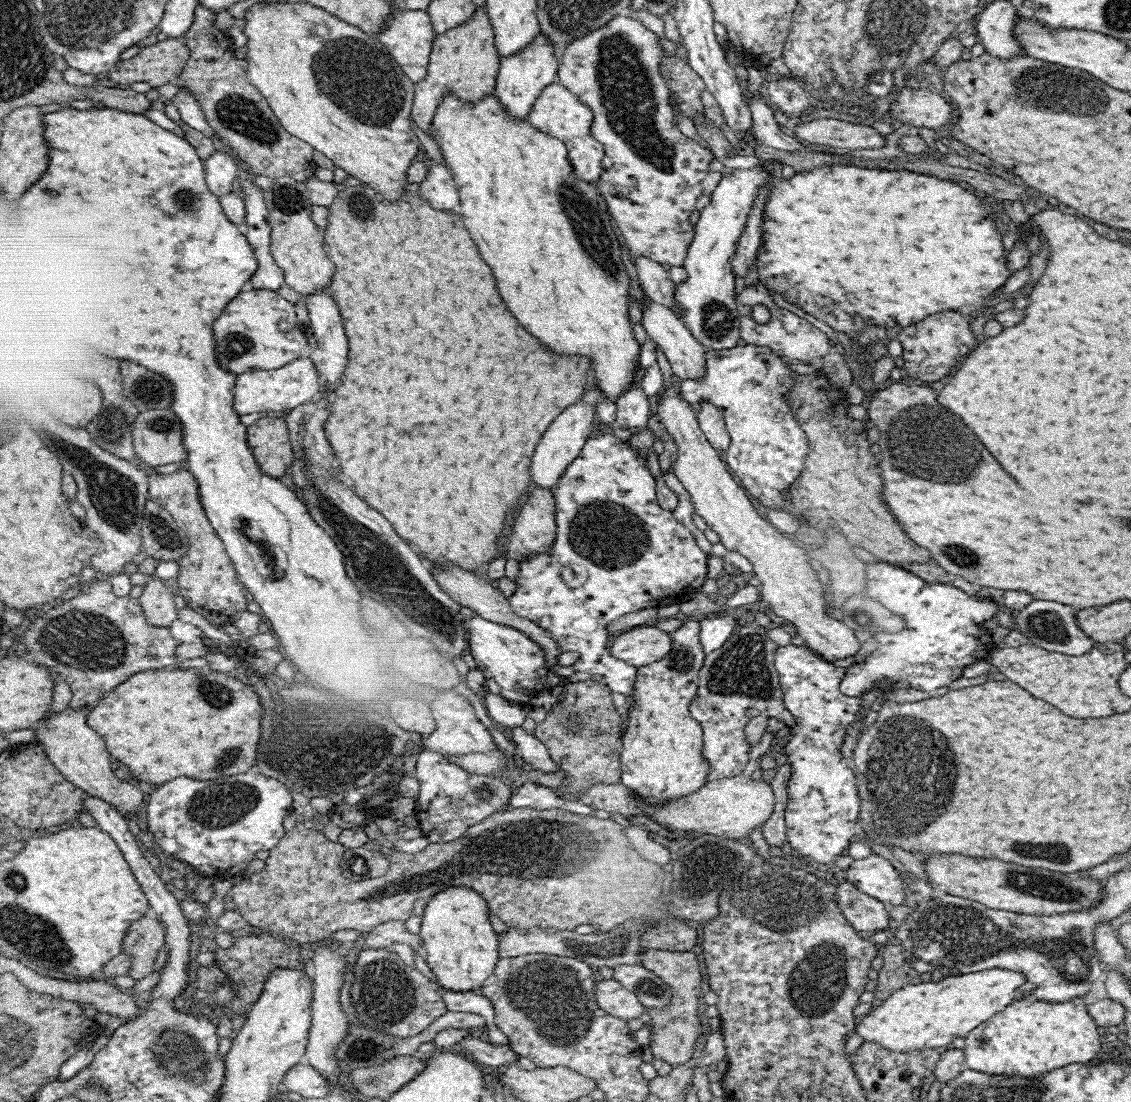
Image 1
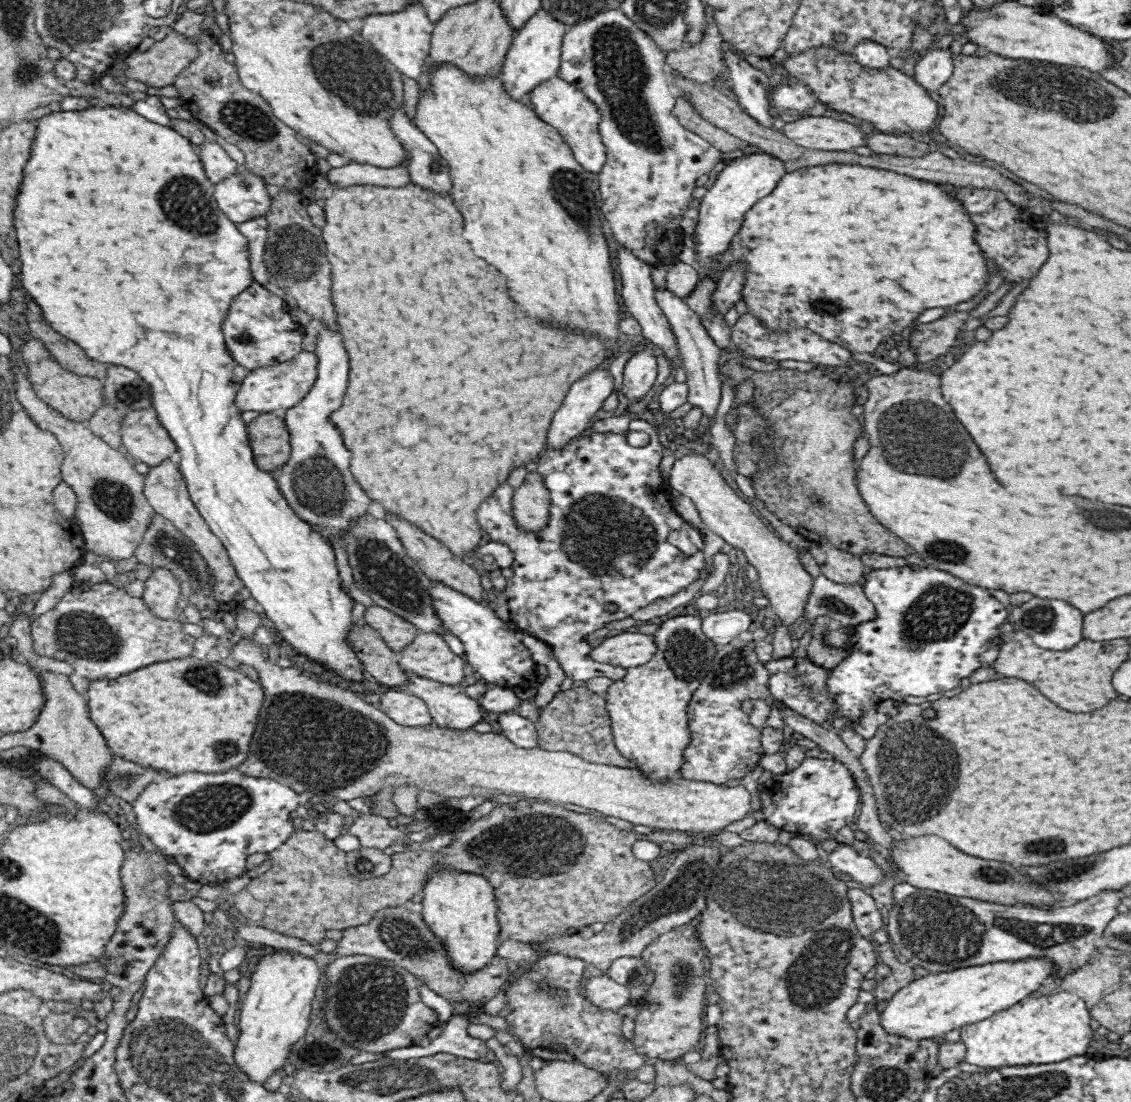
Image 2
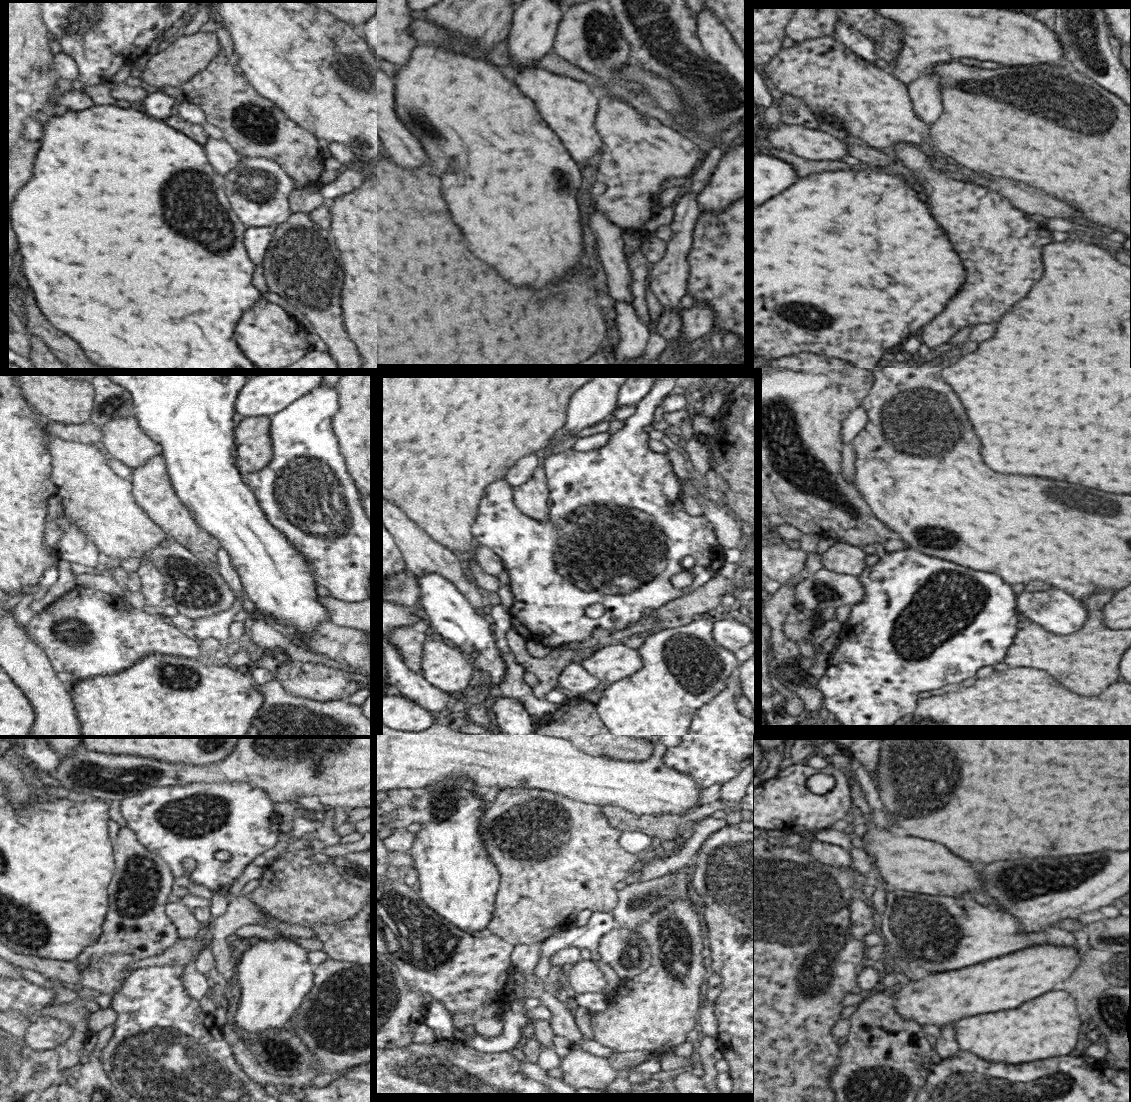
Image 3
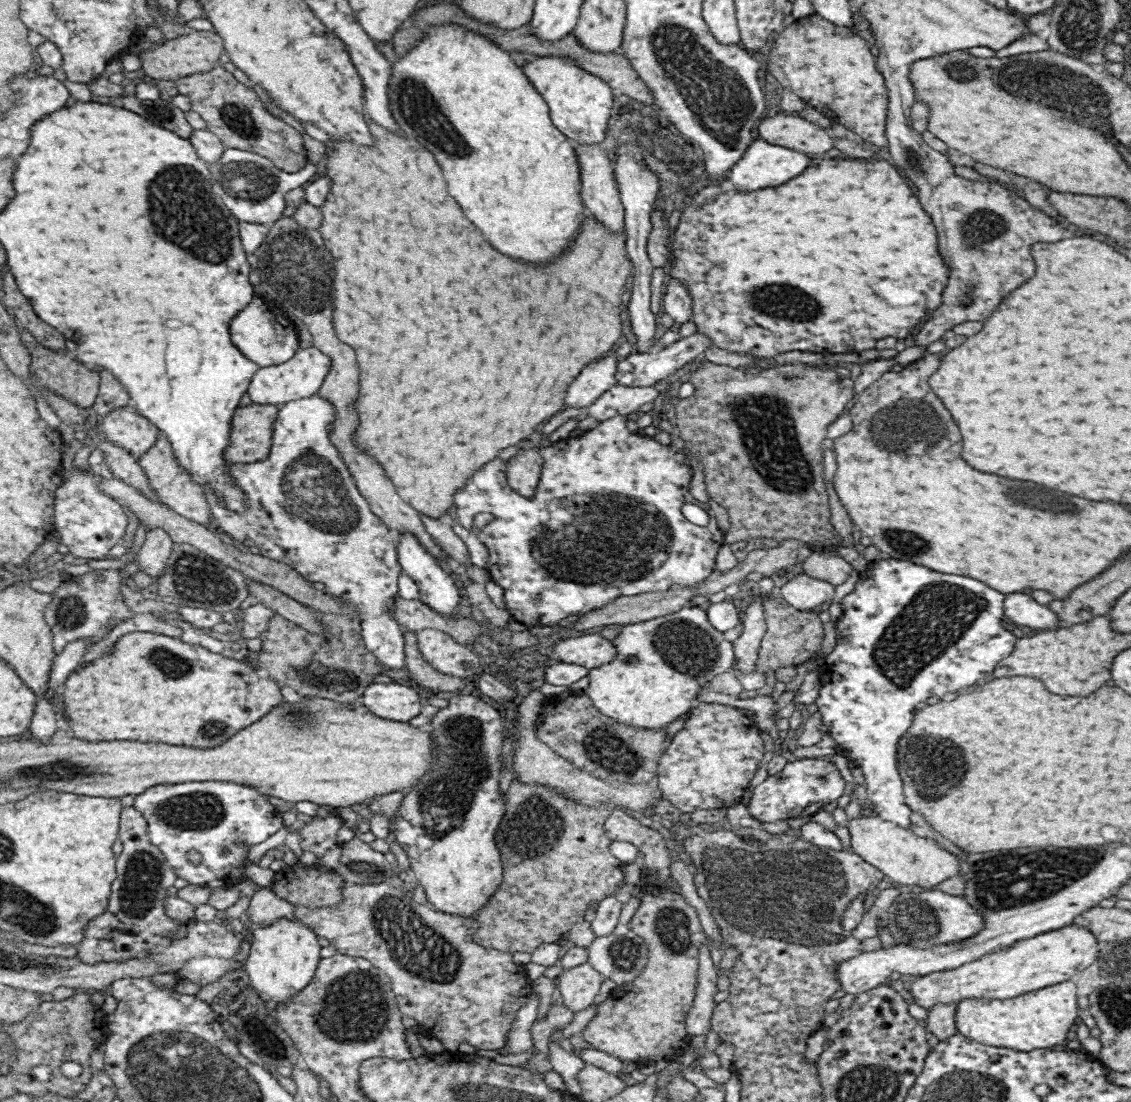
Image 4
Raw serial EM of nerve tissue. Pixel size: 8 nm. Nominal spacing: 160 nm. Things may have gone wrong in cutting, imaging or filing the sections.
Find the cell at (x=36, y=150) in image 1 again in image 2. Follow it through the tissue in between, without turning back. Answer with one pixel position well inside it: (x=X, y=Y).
(x=13, y=153)

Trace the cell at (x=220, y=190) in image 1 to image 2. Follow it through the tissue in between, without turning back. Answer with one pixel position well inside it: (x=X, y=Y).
(x=219, y=165)

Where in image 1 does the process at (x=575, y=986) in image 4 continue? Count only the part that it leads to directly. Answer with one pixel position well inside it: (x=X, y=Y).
(x=615, y=1001)

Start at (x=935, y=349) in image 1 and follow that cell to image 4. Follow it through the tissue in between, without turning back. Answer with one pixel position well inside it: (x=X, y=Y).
(x=984, y=229)

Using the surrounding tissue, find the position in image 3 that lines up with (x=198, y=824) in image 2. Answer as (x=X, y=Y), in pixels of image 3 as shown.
(x=191, y=828)

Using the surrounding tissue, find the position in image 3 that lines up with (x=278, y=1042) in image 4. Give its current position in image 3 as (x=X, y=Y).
(x=271, y=1046)

